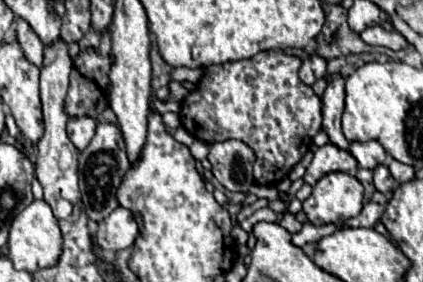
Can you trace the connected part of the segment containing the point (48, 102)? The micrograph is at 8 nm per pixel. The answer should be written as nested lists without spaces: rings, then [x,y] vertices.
[[[58,41],[50,47],[44,47],[44,65],[40,69],[40,97],[44,111],[44,137],[38,141],[36,157],[36,179],[44,189],[44,201],[56,209],[58,197],[56,191],[80,191],[78,189],[78,149],[70,143],[66,133],[66,91],[70,85],[72,59],[68,57],[68,45]]]

